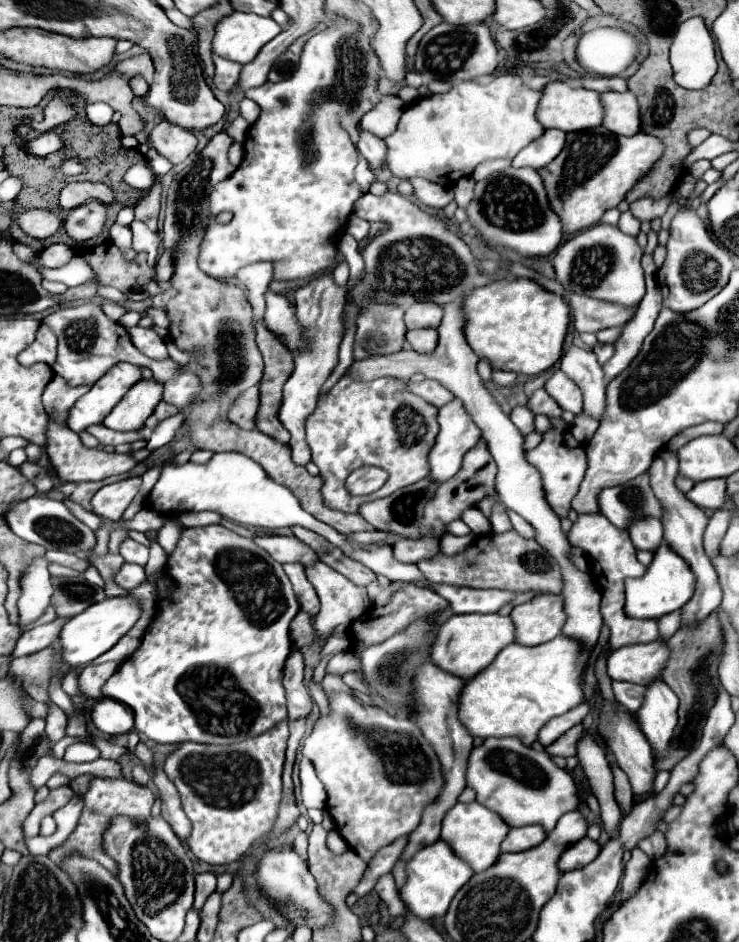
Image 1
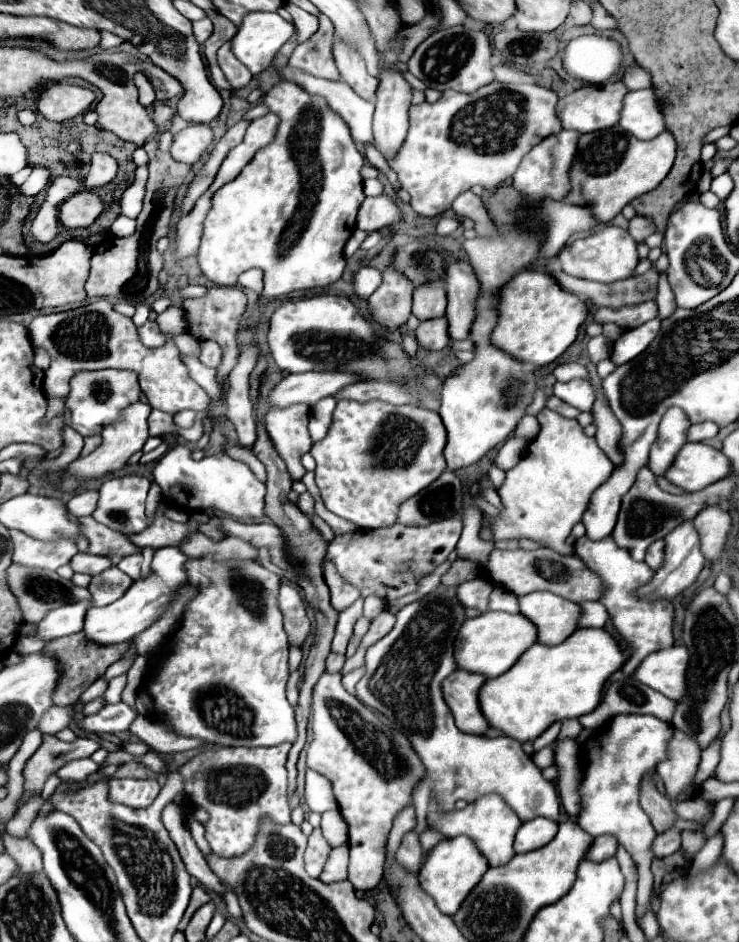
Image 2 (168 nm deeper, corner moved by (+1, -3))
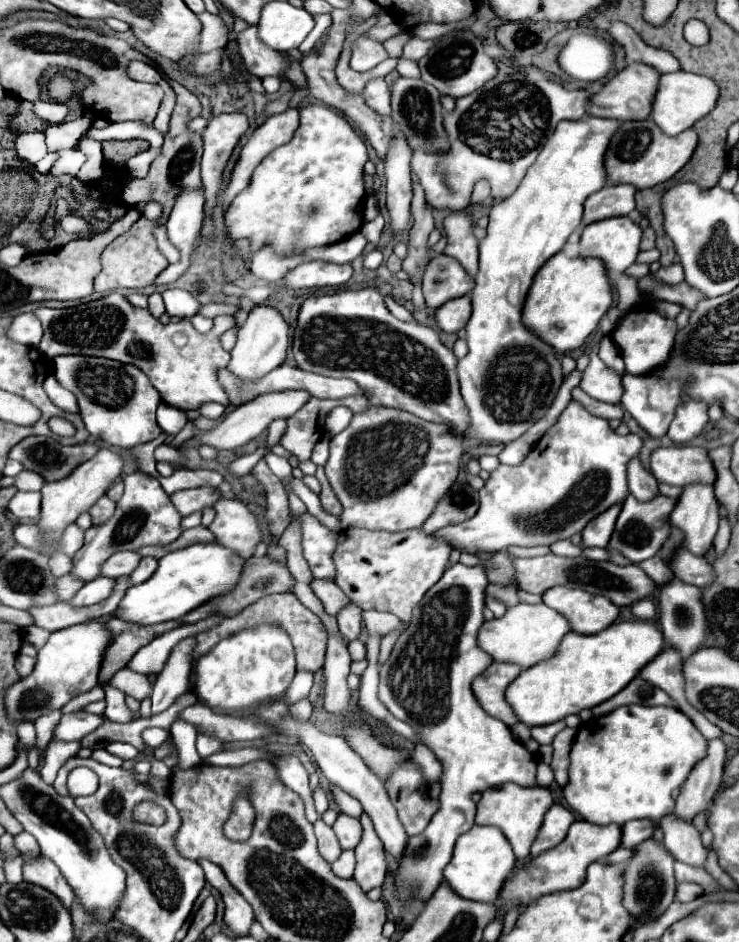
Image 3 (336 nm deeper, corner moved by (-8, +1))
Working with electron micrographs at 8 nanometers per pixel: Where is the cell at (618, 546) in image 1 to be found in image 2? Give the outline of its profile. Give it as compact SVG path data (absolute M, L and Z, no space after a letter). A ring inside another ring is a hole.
M587 535L579 537L575 541L575 555L581 557L583 563L593 573L597 573L605 583L605 591L603 591L599 601L609 611L609 617L613 621L615 631L629 645L629 659L623 665L625 675L631 675L635 671L635 667L643 661L645 655L673 645L673 613L675 613L673 605L663 603L663 601L647 603L647 601L633 599L633 595L631 595L637 587L645 585L653 577L653 569L647 567L647 563L633 561L625 549L621 549L613 543L611 535L601 539L601 541L591 541Z

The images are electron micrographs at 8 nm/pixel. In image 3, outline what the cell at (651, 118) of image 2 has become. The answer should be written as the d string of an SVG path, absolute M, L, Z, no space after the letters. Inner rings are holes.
M688 71L666 73L660 77L650 117L654 119L654 123L658 123L658 127L666 135L678 135L686 129L690 129L698 119L706 117L716 107L718 95L720 95L718 85L706 75L696 75L696 73L688 73Z

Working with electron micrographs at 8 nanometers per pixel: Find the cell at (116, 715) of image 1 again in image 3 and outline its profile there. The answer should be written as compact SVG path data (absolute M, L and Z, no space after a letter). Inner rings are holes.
M86 711L62 715L58 727L54 729L52 741L54 739L56 741L80 741L82 737L92 733L102 721L104 721L102 715L92 715L92 713L86 713Z

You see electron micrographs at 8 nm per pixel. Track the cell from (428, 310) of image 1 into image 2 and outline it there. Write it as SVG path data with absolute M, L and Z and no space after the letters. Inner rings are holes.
M425 283L413 293L413 315L419 321L443 317L447 307L443 283Z

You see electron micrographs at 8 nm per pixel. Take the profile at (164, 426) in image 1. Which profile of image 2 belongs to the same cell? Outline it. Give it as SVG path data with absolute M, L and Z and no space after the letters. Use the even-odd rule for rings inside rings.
M183 411L183 413L177 413L173 419L175 419L175 425L177 425L179 429L187 429L187 427L193 425L195 417L197 417L197 413L193 413L193 411Z

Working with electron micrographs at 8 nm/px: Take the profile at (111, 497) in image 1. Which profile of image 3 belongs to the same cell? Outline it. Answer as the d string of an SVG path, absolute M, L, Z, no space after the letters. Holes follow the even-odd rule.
M136 471L136 473L124 477L124 485L126 485L126 489L124 489L122 499L116 503L114 515L98 527L92 525L86 531L84 545L72 557L70 575L82 583L96 579L100 575L102 563L106 559L110 559L114 553L136 551L144 545L170 545L182 533L182 527L180 527L182 517L178 515L176 507L170 503L168 493L160 487L156 477L150 477L142 471ZM96 545L98 545L100 553L96 553Z

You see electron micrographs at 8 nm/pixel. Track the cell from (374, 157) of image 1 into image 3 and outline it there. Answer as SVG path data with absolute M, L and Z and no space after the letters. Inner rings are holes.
M248 25L236 37L236 41L240 47L240 55L244 59L244 65L252 75L260 79L266 75L284 75L284 69L286 69L284 53L278 53L266 47L256 35L256 25Z

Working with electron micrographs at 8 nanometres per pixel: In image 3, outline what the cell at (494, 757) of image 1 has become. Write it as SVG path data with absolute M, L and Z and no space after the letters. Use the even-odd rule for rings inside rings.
M456 563L448 567L442 575L442 579L424 595L424 599L414 609L414 615L410 623L406 625L406 631L398 637L394 651L390 659L380 667L380 701L388 707L388 711L400 719L412 725L420 735L424 745L428 745L438 761L444 767L442 777L442 793L440 793L440 811L434 815L430 825L422 835L408 837L406 851L402 853L400 865L396 869L396 881L394 881L394 899L400 907L408 907L410 903L426 903L432 893L442 883L442 871L446 863L452 859L454 843L456 839L470 831L475 824L476 804L471 795L474 791L486 791L490 787L502 785L502 783L518 783L524 787L536 785L536 761L532 753L510 735L510 729L500 719L494 719L488 715L480 703L474 697L472 681L486 671L486 665L492 663L492 657L482 651L476 643L478 629L484 623L482 611L486 601L486 571L482 567L466 567L462 563Z

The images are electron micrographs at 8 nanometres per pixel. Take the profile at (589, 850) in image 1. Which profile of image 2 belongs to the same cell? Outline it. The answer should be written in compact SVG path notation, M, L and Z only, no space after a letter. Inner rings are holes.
M603 835L603 837L597 837L593 839L585 859L589 861L603 861L603 859L609 859L615 855L615 849L617 849L617 839L613 839L611 835Z

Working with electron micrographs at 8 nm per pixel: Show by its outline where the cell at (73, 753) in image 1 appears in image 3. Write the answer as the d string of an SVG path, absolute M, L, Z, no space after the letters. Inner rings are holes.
M121 742L109 743L105 749L123 760L133 760L140 753L134 746Z

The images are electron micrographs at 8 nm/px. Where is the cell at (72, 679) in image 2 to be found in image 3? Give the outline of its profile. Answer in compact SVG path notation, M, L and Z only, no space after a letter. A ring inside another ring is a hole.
M122 619L108 621L108 627L114 633L114 641L108 647L102 669L100 669L100 685L104 685L108 679L112 679L116 671L124 669L138 649L148 645L158 635L162 635L170 629L176 629L180 625L184 625L184 623L182 621L164 621L164 623L140 627L138 623L126 623Z

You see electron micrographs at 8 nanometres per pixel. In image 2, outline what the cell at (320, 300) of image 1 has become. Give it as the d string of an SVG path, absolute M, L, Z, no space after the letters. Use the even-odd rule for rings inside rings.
M297 403L285 409L269 409L269 413L265 415L267 433L275 449L283 457L293 481L299 481L305 475L301 455L307 453L313 445L307 421L309 421L309 407L305 403Z

